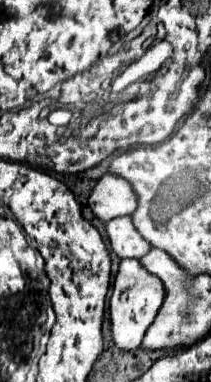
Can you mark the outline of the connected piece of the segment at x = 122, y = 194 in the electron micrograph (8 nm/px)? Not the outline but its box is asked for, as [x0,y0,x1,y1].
[88,174,138,222]

